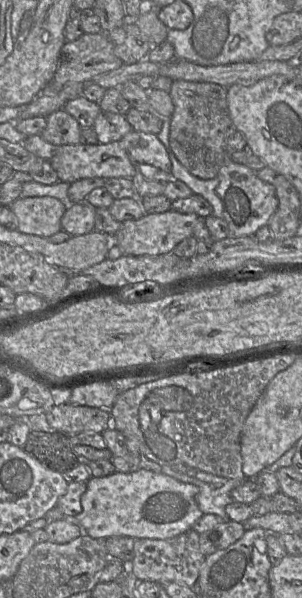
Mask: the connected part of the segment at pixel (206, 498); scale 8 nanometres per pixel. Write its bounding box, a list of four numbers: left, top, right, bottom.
[163,464,250,519]

